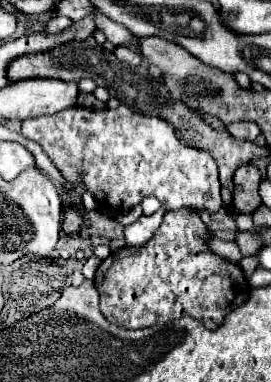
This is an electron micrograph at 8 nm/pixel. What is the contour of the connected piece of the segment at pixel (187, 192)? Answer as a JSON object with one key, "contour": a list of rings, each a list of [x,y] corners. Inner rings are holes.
{"contour":[[[123,104],[115,110],[71,106],[53,116],[25,120],[21,134],[27,140],[37,142],[45,150],[45,154],[49,154],[51,162],[65,180],[69,180],[75,186],[83,186],[89,194],[93,194],[97,202],[103,202],[107,210],[113,210],[113,214],[129,212],[149,196],[157,198],[167,210],[199,208],[209,214],[215,214],[223,206],[215,160],[205,150],[185,146],[177,138],[175,128],[159,116],[143,116]]]}

